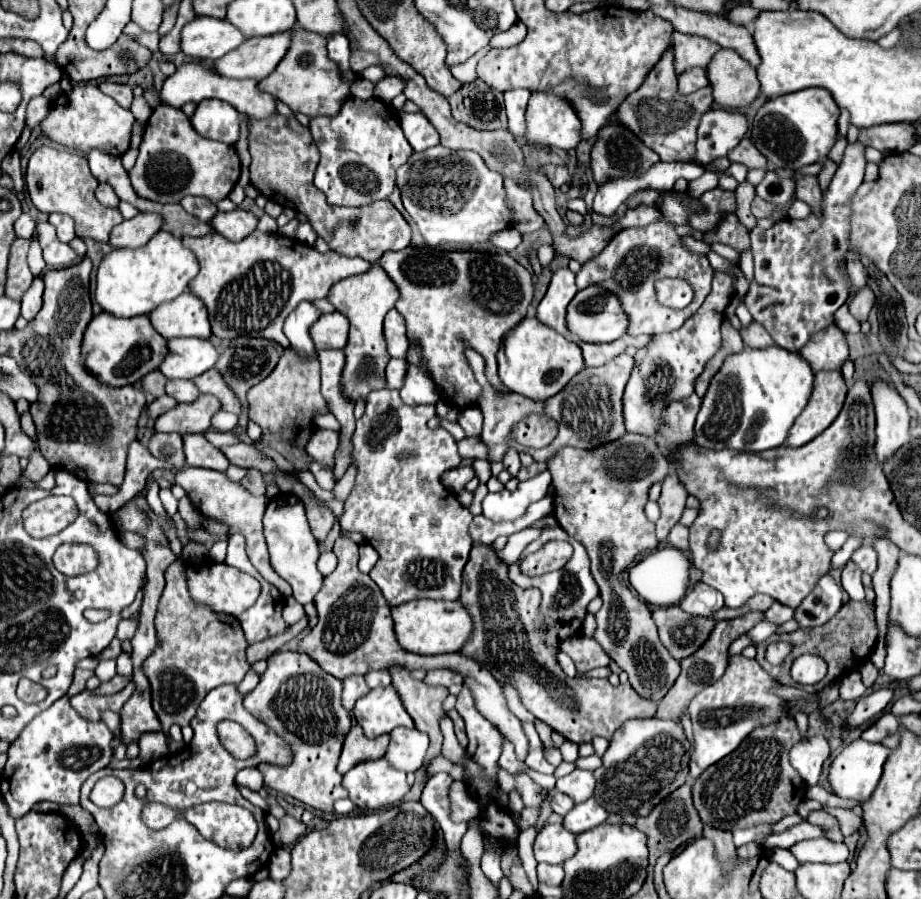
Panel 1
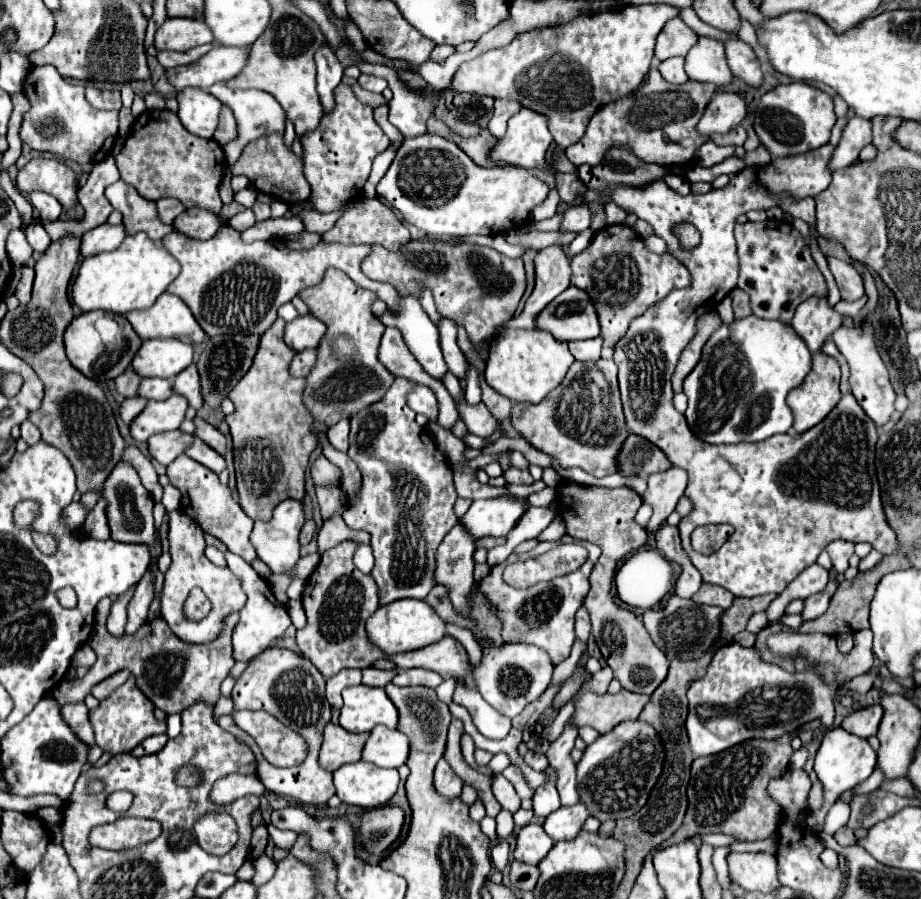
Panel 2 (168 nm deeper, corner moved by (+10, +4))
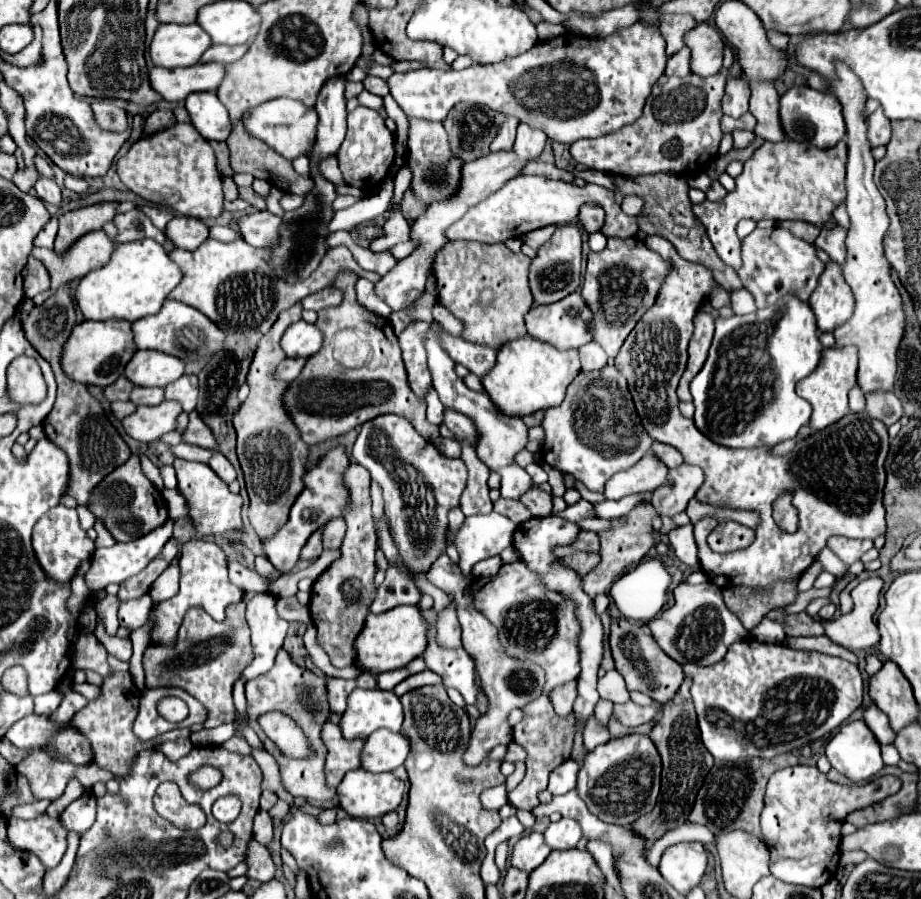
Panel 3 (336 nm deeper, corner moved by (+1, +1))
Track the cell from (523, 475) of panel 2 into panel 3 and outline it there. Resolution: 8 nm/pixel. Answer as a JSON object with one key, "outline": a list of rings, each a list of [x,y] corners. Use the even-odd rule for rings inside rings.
{"outline":[[[530,491],[520,499],[534,517],[546,517],[552,511],[552,495],[544,491]]]}

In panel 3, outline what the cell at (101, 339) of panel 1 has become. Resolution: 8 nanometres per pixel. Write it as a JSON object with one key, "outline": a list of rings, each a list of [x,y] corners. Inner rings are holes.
{"outline":[[[82,321],[72,329],[70,337],[62,347],[62,369],[76,383],[106,387],[124,373],[124,367],[132,359],[134,351],[136,345],[128,321]]]}

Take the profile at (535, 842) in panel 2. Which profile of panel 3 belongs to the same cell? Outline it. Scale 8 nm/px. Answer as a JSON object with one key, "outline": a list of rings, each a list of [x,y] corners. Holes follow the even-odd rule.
{"outline":[[[526,833],[512,849],[510,865],[522,871],[534,871],[546,857],[550,855],[550,847],[542,841],[542,833]]]}

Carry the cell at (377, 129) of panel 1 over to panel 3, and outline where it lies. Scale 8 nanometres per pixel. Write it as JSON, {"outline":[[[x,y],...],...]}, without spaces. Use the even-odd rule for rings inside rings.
{"outline":[[[356,107],[352,113],[348,113],[348,133],[338,151],[338,165],[346,183],[350,187],[372,193],[390,173],[392,163],[394,163],[394,135],[392,131],[386,129],[380,113],[368,107]]]}

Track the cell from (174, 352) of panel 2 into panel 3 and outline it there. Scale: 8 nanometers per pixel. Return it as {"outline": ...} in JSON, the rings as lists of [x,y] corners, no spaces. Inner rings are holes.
{"outline":[[[136,351],[124,369],[124,377],[140,387],[166,387],[180,375],[184,361],[158,351]]]}

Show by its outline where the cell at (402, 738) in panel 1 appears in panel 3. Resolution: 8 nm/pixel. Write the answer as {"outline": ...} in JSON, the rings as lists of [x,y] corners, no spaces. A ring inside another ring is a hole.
{"outline":[[[378,729],[372,735],[368,735],[364,743],[364,749],[360,753],[362,769],[370,773],[392,771],[404,763],[408,751],[410,751],[410,745],[404,735]]]}

